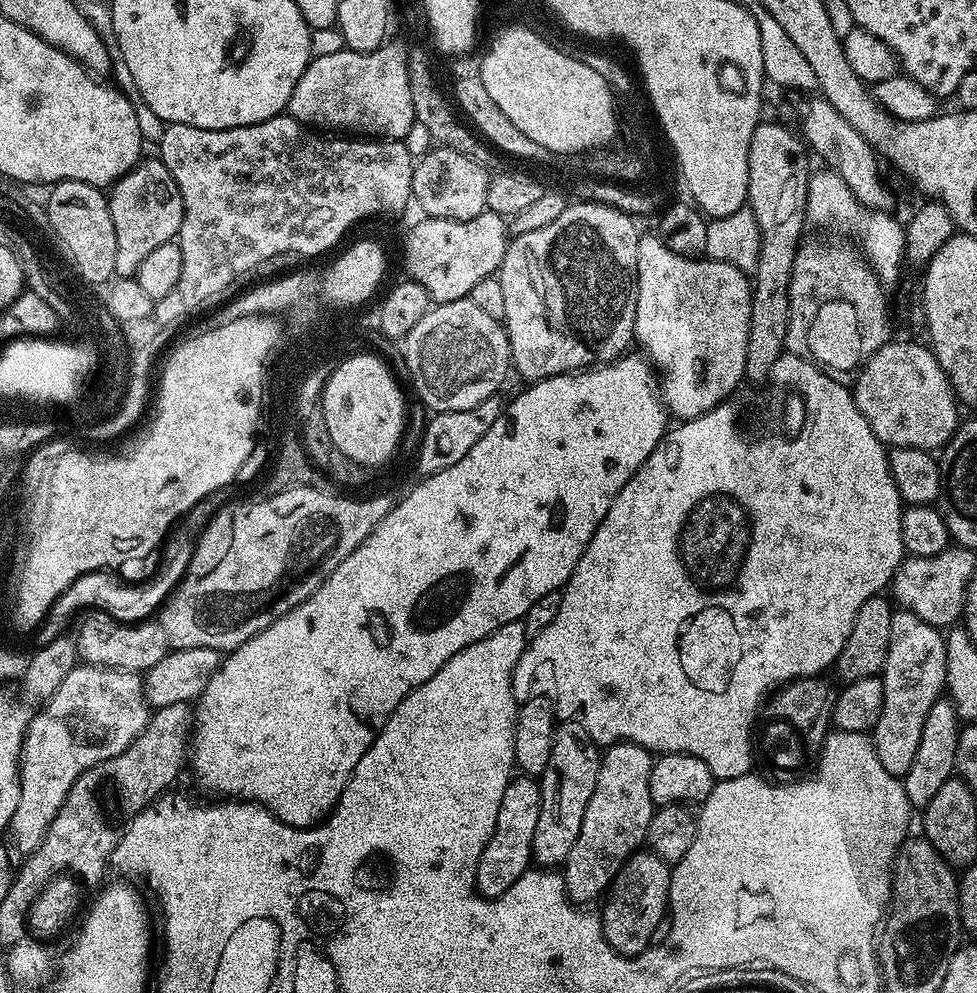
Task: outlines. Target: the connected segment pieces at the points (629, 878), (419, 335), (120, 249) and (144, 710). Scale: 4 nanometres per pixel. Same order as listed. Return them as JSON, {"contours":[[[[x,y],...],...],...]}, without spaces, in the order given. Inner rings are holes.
{"contours":[[[[638,850],[618,870],[603,897],[604,912],[599,913],[606,942],[618,954],[640,956],[650,946],[650,937],[658,922],[670,908],[670,897],[674,892],[672,868],[658,854],[650,850]]],[[[464,297],[430,308],[405,337],[404,364],[415,392],[433,413],[477,408],[506,380],[511,371],[508,333],[503,323]]],[[[146,158],[111,185],[108,197],[117,243],[116,276],[135,277],[146,255],[177,237],[184,217],[181,192],[164,163]]],[[[81,663],[62,678],[62,686],[54,690],[50,699],[33,715],[28,723],[28,733],[24,736],[24,749],[20,754],[20,793],[18,810],[10,825],[12,844],[21,854],[38,850],[50,822],[62,810],[62,802],[83,772],[86,772],[122,754],[148,727],[150,705],[144,697],[143,679],[135,672],[123,672],[117,668],[100,668],[96,664]]]]}

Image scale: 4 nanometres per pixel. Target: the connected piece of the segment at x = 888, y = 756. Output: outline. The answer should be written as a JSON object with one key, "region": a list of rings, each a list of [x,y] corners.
{"region":[[[893,611],[890,618],[890,650],[880,676],[882,682],[882,715],[870,735],[876,747],[878,762],[892,776],[902,778],[914,766],[918,742],[922,742],[922,726],[930,706],[941,699],[946,688],[946,636],[941,629],[930,626],[918,614]]]}

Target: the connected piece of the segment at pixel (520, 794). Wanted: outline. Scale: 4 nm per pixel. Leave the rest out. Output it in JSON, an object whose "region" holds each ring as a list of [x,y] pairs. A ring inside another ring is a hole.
{"region":[[[523,774],[513,775],[506,786],[506,794],[502,794],[492,837],[486,842],[480,861],[476,864],[476,891],[481,896],[485,898],[501,896],[506,894],[506,890],[510,890],[510,886],[525,879],[529,871],[528,864],[533,863],[532,843],[534,829],[538,826],[538,810],[542,810],[539,779]]]}

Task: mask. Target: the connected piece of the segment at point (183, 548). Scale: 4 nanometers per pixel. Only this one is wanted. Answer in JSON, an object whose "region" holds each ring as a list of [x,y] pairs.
{"region":[[[224,490],[212,492],[206,498],[199,500],[190,511],[185,512],[180,517],[178,523],[169,531],[166,537],[166,543],[162,548],[164,557],[161,558],[156,573],[149,580],[144,580],[141,584],[127,584],[126,581],[112,576],[116,574],[111,571],[101,570],[87,572],[74,582],[70,582],[70,586],[66,586],[66,590],[62,590],[62,594],[58,594],[58,598],[54,598],[50,610],[44,616],[43,624],[35,629],[34,636],[36,636],[37,640],[35,643],[43,646],[54,642],[54,638],[65,635],[69,631],[68,627],[71,626],[72,619],[76,615],[79,617],[89,610],[104,612],[108,616],[113,616],[115,620],[126,624],[147,621],[151,617],[148,615],[152,611],[153,615],[163,605],[164,601],[172,595],[173,590],[178,586],[178,582],[182,582],[182,578],[190,566],[190,558],[194,558],[198,538],[204,532],[205,526],[214,518],[214,514],[218,514],[218,510],[229,503],[230,496],[227,496],[228,494]]]}

